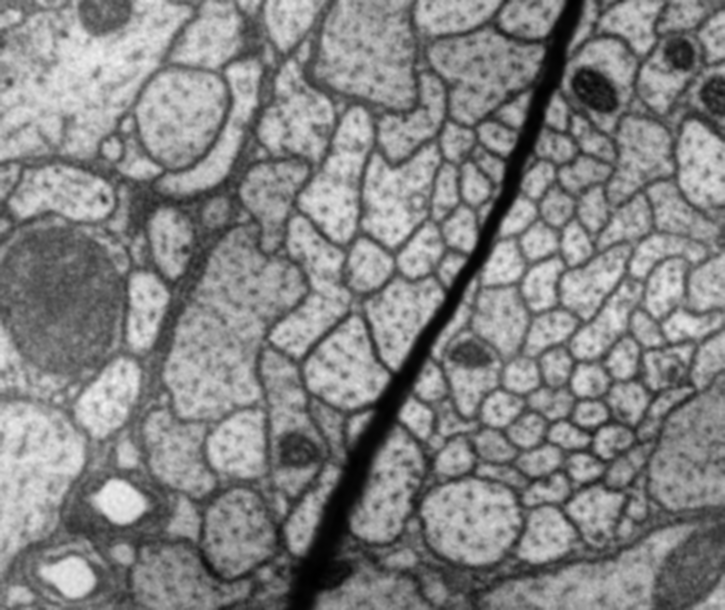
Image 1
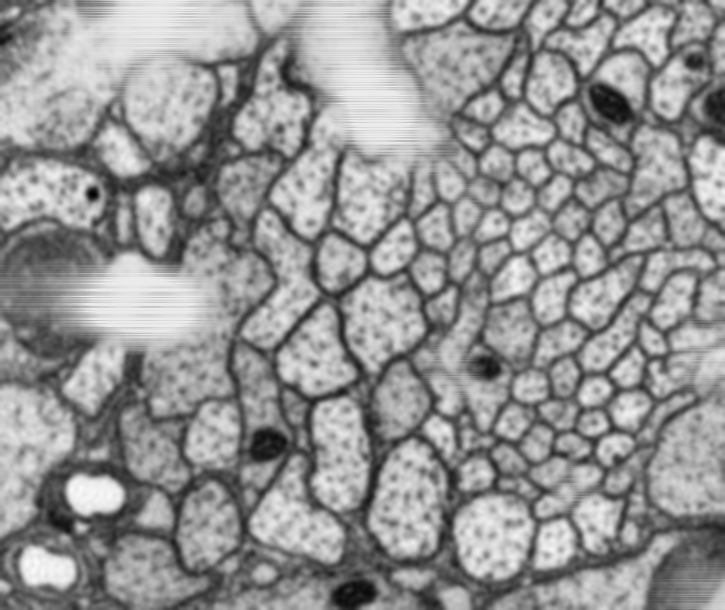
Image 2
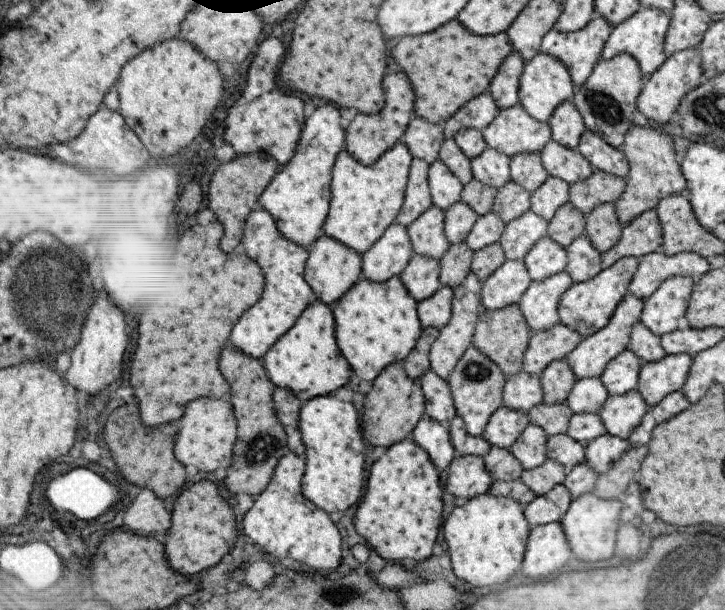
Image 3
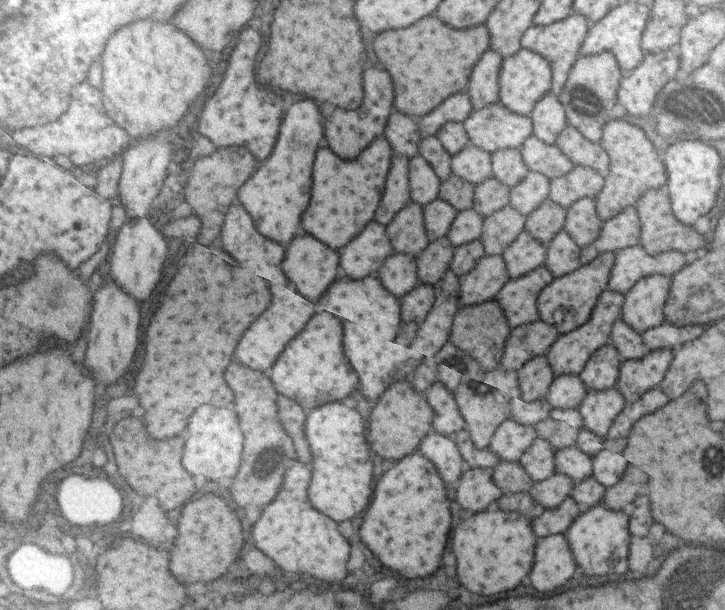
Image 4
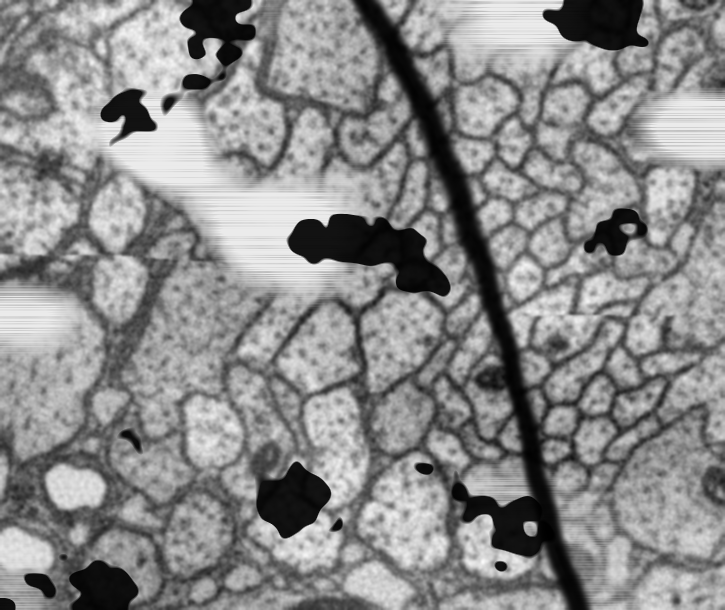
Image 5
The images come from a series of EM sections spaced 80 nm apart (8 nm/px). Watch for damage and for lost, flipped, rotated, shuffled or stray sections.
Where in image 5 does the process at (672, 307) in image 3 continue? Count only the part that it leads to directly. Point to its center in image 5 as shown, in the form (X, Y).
(643, 334)

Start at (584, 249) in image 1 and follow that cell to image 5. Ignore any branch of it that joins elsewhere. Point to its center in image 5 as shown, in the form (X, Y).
(524, 279)

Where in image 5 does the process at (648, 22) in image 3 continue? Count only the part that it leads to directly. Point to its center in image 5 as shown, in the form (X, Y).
(592, 60)

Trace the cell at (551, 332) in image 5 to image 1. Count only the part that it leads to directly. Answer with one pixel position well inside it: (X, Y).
(581, 290)

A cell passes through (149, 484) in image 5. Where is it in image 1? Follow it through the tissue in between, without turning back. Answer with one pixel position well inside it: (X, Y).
(175, 448)

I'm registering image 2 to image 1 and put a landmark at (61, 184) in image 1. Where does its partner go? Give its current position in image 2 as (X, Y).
(56, 182)

